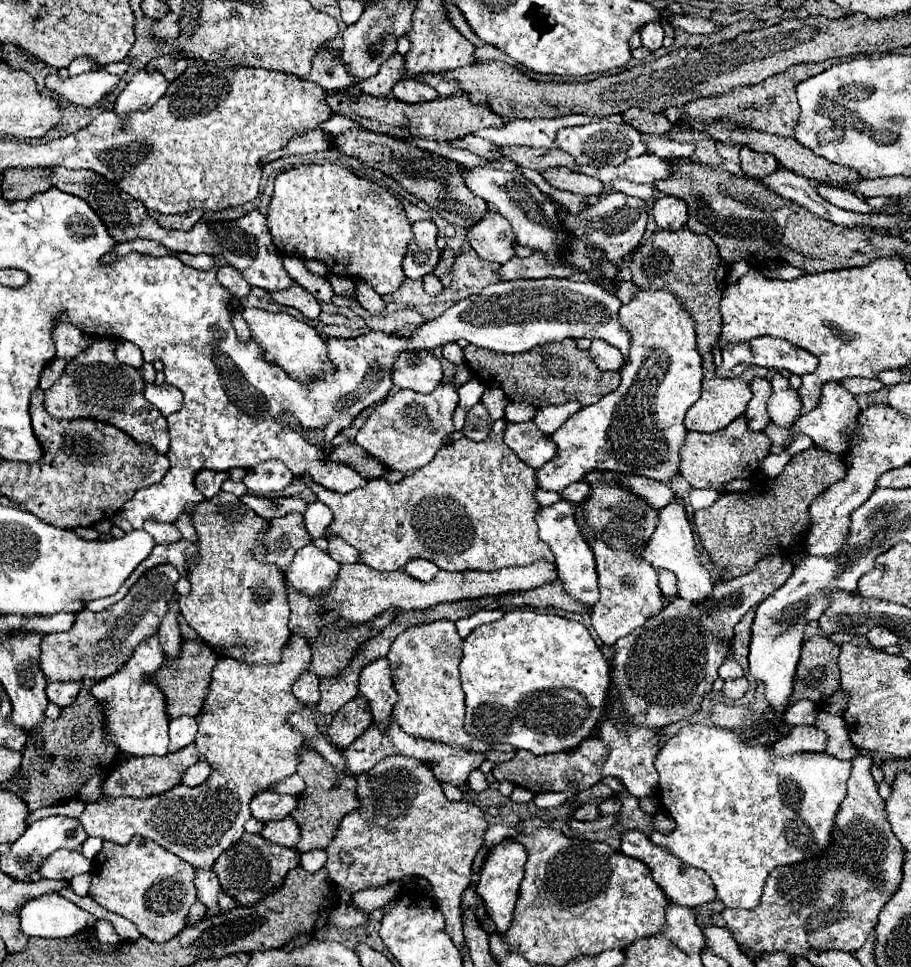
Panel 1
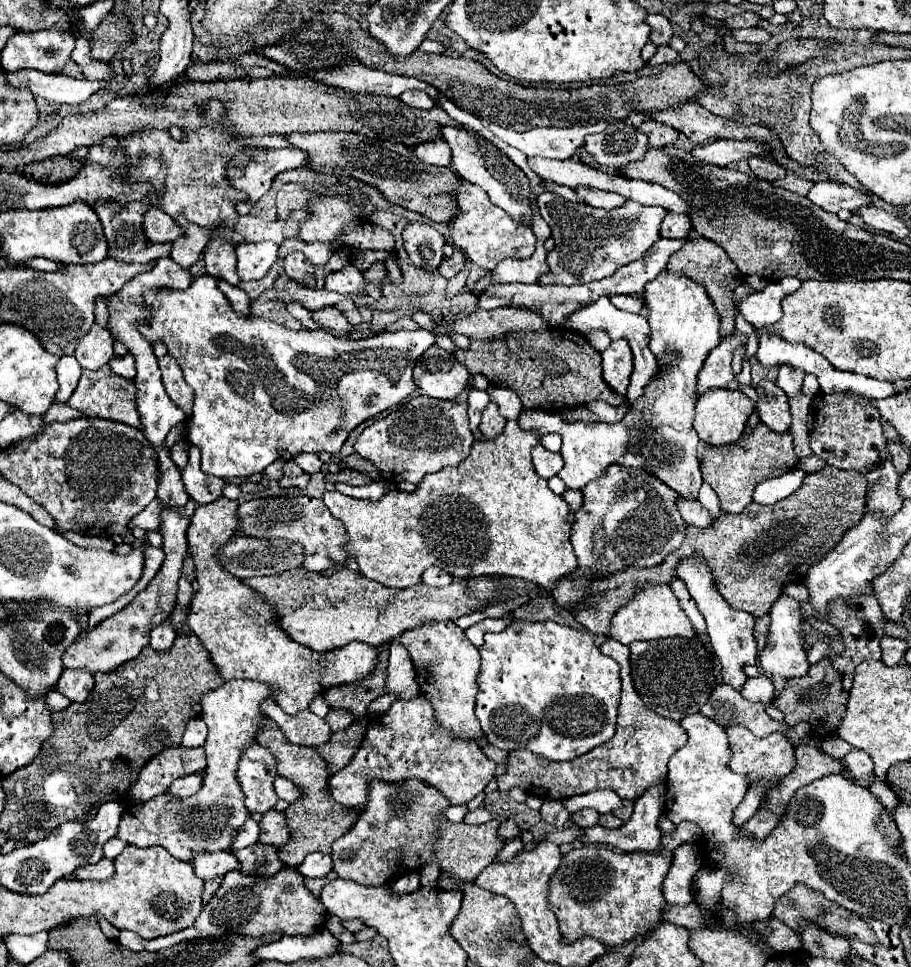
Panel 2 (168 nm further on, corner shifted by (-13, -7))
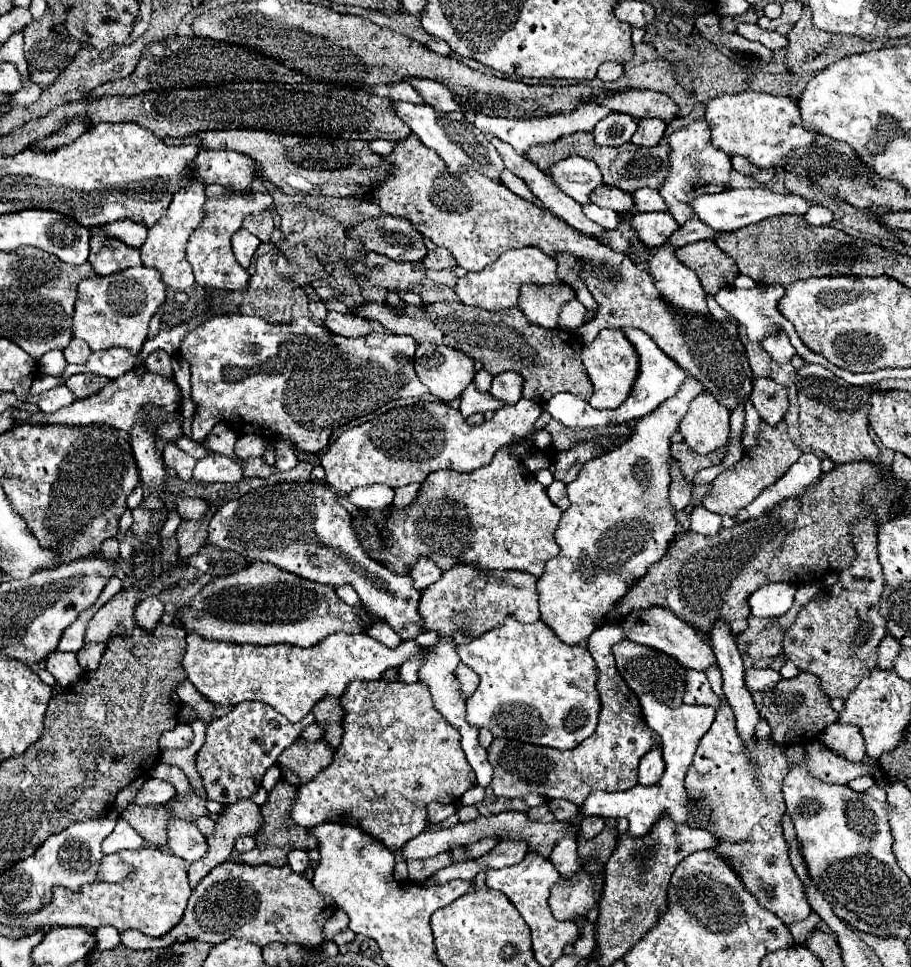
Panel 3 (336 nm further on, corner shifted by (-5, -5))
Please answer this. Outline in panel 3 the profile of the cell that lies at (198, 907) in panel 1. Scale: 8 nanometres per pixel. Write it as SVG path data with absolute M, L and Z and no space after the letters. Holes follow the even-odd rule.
M250 799L236 801L226 805L222 815L216 819L214 837L208 841L208 855L198 863L192 863L188 869L190 887L196 889L198 883L220 863L228 861L234 851L234 841L238 837L256 837L262 825L262 813L258 813L258 805Z

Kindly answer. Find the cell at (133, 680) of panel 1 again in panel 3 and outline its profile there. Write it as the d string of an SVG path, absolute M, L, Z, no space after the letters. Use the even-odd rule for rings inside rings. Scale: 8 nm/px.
M146 597L140 603L142 605L138 605L138 609L136 609L138 627L146 629L146 631L154 631L154 627L158 627L158 623L164 615L164 605L156 597Z

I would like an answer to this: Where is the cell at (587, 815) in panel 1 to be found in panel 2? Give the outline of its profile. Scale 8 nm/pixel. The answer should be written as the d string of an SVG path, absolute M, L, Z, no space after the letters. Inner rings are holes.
M582 809L582 811L576 811L572 813L572 823L578 825L578 827L592 827L598 823L598 811L594 809Z

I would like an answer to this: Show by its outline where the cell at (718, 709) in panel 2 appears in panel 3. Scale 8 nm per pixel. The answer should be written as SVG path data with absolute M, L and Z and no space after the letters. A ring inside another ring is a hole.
M686 671L686 693L682 699L688 705L710 705L714 709L722 707L720 697L710 689L710 683L702 671Z

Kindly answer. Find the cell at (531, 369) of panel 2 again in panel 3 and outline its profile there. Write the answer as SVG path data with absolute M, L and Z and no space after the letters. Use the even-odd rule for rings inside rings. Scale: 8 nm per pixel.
M368 303L354 313L382 323L390 333L410 335L416 343L436 343L468 353L470 359L478 361L490 375L514 371L524 377L522 397L544 403L556 393L572 393L588 401L594 393L586 369L582 365L582 341L570 329L542 329L526 319L520 309L502 309L502 313L490 313L486 309L474 309L462 303L432 303L408 309L396 309L390 305Z

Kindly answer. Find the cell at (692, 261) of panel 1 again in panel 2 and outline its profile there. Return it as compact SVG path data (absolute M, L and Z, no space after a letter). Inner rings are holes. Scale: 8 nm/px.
M692 237L690 243L686 243L686 247L682 247L680 251L676 251L670 257L668 267L670 267L670 271L682 271L682 273L690 275L694 281L698 281L700 285L706 287L706 291L708 291L708 295L710 295L710 299L712 299L712 303L720 315L720 335L722 337L730 335L736 327L736 323L734 323L734 319L736 319L734 289L744 283L744 277L738 271L738 267L734 265L734 261L726 255L726 251L722 251L722 247L710 239Z

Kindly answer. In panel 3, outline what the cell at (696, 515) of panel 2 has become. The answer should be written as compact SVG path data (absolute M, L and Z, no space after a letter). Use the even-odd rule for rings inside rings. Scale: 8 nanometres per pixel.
M696 505L690 511L690 529L694 533L702 533L702 535L716 535L718 529L722 527L722 519L720 515L708 511L702 505Z

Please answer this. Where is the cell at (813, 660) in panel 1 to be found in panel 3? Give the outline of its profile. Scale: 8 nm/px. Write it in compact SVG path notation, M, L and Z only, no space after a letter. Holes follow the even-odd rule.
M802 671L794 679L780 679L774 689L752 693L752 697L760 715L772 727L772 739L786 747L788 745L806 747L818 741L818 735L826 729L826 725L832 725L838 719L838 713L830 707L826 693L822 693L822 687L818 685L818 677L806 671Z

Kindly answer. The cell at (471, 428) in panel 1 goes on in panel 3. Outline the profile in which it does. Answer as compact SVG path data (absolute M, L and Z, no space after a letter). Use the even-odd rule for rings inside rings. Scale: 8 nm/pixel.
M480 369L480 371L476 373L476 377L474 377L474 381L472 381L472 383L476 385L476 389L478 389L478 391L490 391L492 375L490 375L490 373L486 373L484 369Z

